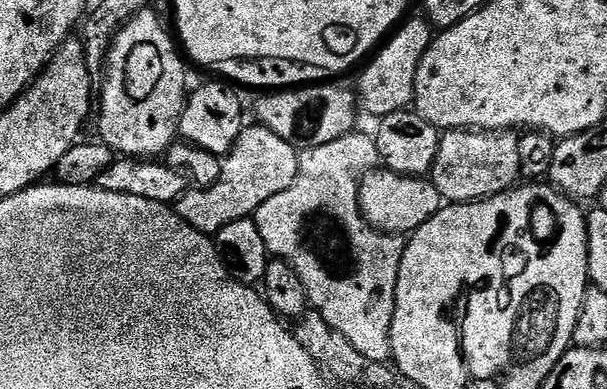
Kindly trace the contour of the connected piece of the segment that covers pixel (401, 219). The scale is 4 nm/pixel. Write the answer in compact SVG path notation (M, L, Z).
M386 168L368 172L360 184L360 208L364 218L378 231L405 236L429 221L443 207L438 188L430 179L397 175Z

